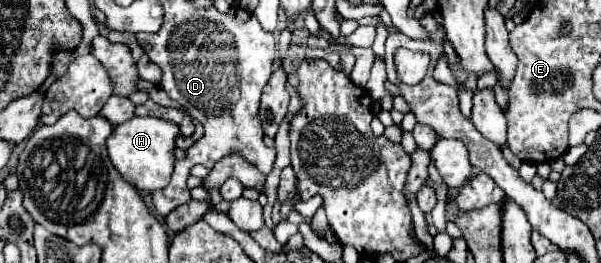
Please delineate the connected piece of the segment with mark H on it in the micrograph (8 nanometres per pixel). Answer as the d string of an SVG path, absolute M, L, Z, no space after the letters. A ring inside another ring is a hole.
M135 116L123 124L117 124L113 128L113 134L107 138L107 150L109 150L109 158L113 162L113 166L121 172L121 176L125 180L129 180L131 184L135 184L137 190L141 192L155 192L155 190L161 190L169 184L171 180L171 174L173 174L173 166L175 166L175 140L179 136L179 126L173 124L173 122L167 122L167 120L161 120L161 118L155 118L155 116Z

